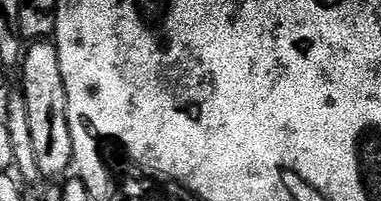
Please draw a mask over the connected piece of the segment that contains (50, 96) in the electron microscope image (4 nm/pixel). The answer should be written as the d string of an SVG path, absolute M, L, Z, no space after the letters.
M51 40L33 41L24 50L24 63L18 70L24 76L22 92L29 109L30 134L34 141L35 162L41 178L60 177L73 168L72 140L68 122L66 83L62 79L62 63L58 63L58 51Z

